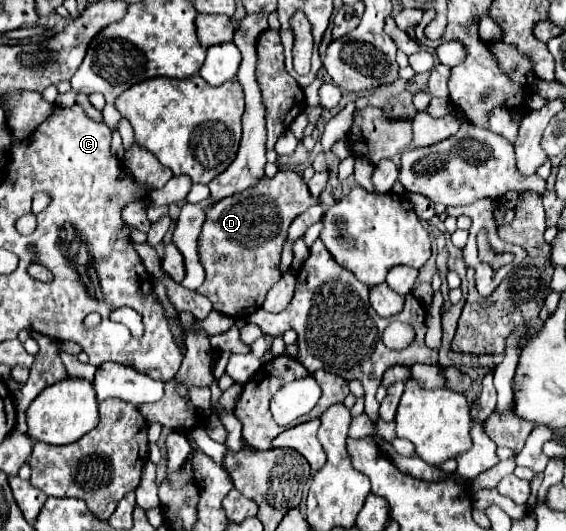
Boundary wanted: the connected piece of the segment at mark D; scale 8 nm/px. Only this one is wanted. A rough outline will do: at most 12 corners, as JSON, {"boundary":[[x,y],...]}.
{"boundary":[[297,172],[209,204],[199,234],[217,312],[259,310],[291,222],[317,202]]}

